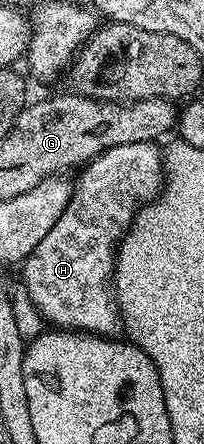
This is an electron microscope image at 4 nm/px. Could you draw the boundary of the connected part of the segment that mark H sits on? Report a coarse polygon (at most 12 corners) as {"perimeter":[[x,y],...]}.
{"perimeter":[[159,144],[116,145],[21,264],[54,329],[120,331],[118,244],[164,186]]}

